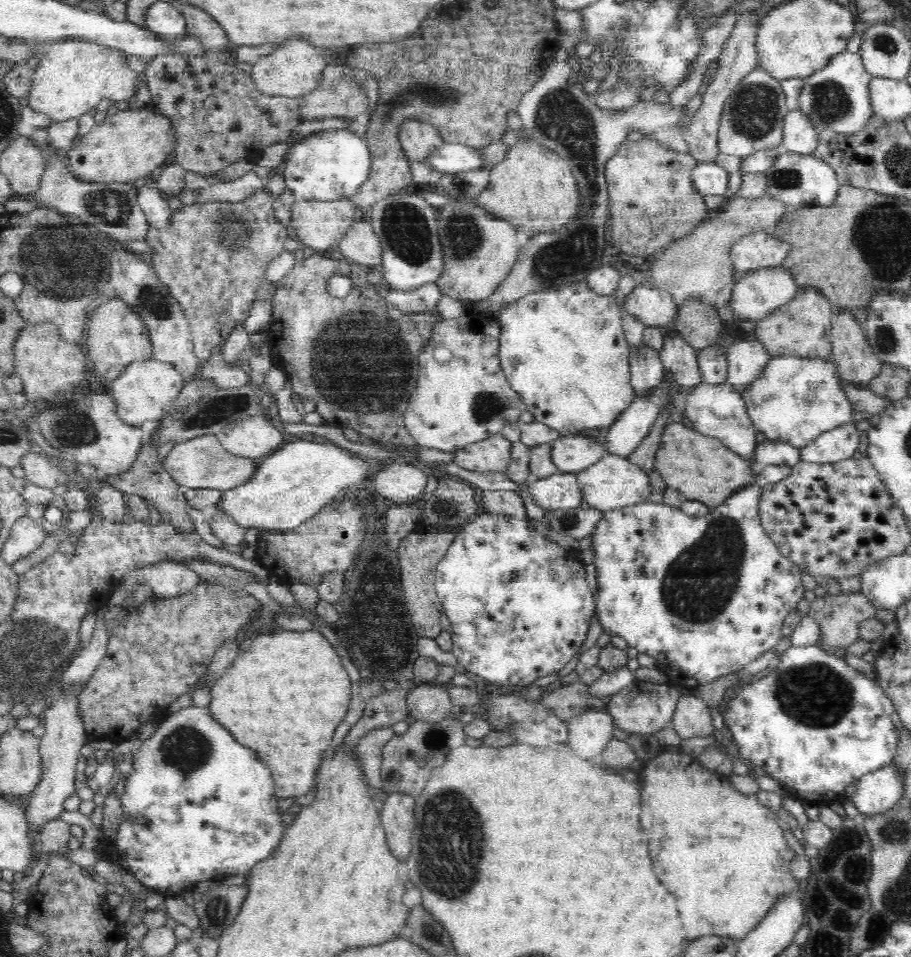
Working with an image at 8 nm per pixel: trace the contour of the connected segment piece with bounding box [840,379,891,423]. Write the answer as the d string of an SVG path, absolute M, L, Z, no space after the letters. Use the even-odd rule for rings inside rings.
M840 379L840 385L846 393L846 397L853 404L854 420L855 422L862 422L862 420L869 420L874 414L881 415L890 406L890 399L872 392L869 388L864 386L854 385L847 381Z

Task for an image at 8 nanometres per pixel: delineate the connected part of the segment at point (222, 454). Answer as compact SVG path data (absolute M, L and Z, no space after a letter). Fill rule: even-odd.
M216 435L197 436L174 444L163 461L163 469L180 487L215 488L222 491L244 484L256 472L258 466L259 463L254 462L252 458L228 452Z

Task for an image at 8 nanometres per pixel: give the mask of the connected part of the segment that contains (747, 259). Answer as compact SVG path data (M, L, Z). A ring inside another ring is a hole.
M770 233L742 236L729 250L737 275L762 268L781 267L790 252L790 245Z

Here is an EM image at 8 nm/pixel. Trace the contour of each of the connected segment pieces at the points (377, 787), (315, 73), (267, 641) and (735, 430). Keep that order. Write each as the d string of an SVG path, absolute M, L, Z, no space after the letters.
M378 728L378 730L370 730L360 738L359 744L356 746L356 759L362 765L364 777L368 781L370 788L376 792L380 792L383 786L381 777L381 762L384 746L395 735L392 728Z
M294 38L283 42L271 54L258 55L256 62L249 66L249 72L255 87L268 96L286 96L300 98L313 91L322 80L322 72L326 68L326 60L318 54L318 50L306 40Z
M279 630L273 634L262 634L253 640L248 650L242 651L240 655L234 659L234 662L228 666L226 673L211 688L211 701L208 707L209 713L214 717L218 724L222 724L226 730L230 730L234 734L234 738L242 744L252 748L258 758L262 762L266 762L266 766L270 769L272 780L274 781L275 793L279 798L298 797L308 794L314 786L314 778L317 776L317 770L322 760L327 758L330 752L330 744L333 740L333 734L337 726L342 722L349 709L351 699L352 684L340 658L337 656L335 648L316 630L308 631L286 631Z
M698 382L698 386L687 390L685 416L691 420L693 428L700 434L714 436L722 440L722 444L738 453L744 460L757 465L754 450L757 446L756 431L750 423L741 394L726 382L722 385L710 385Z

